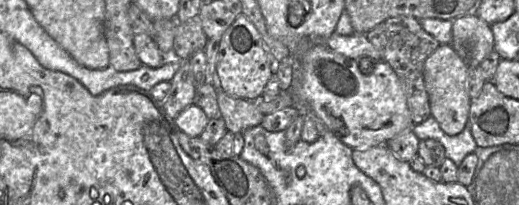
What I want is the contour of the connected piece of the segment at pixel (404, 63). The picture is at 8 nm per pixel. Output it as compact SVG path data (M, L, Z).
M409 16L389 18L365 35L380 51L382 60L390 64L401 81L413 123L424 122L431 116L429 97L424 83L424 63L440 43L422 28L418 19Z

